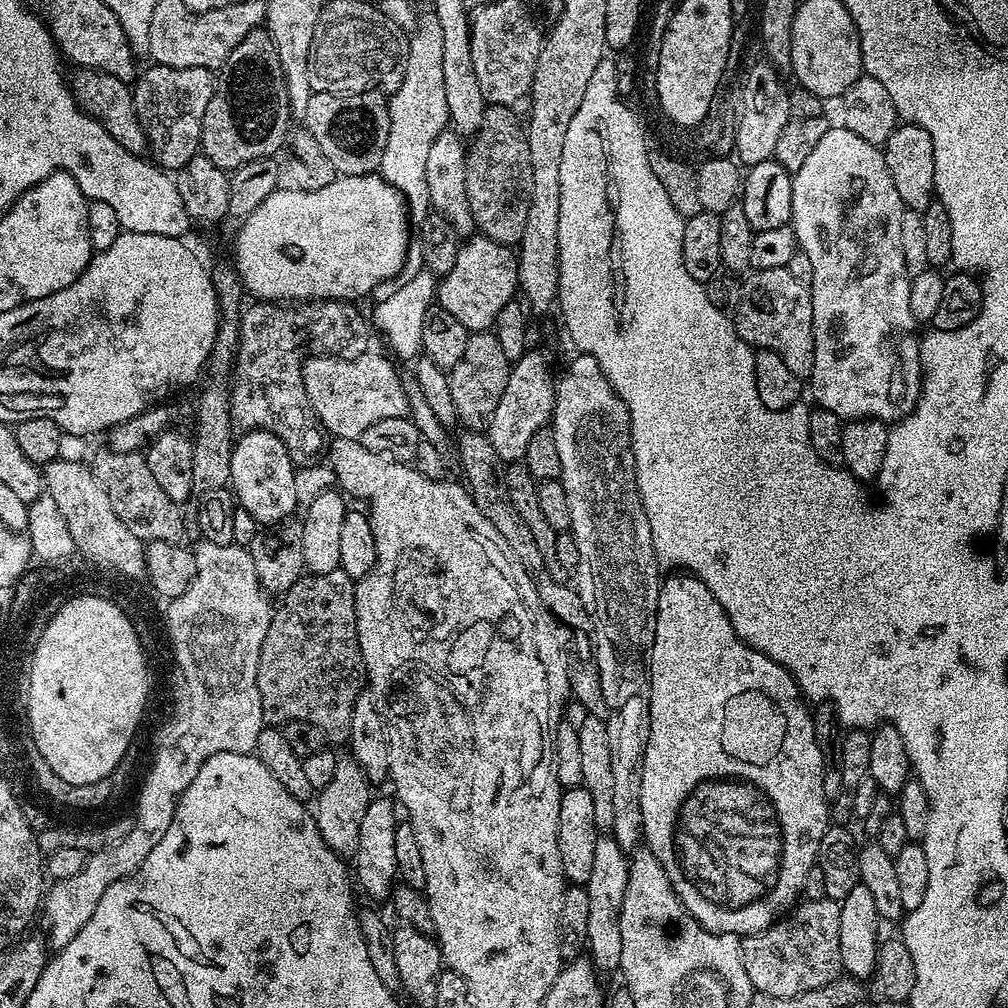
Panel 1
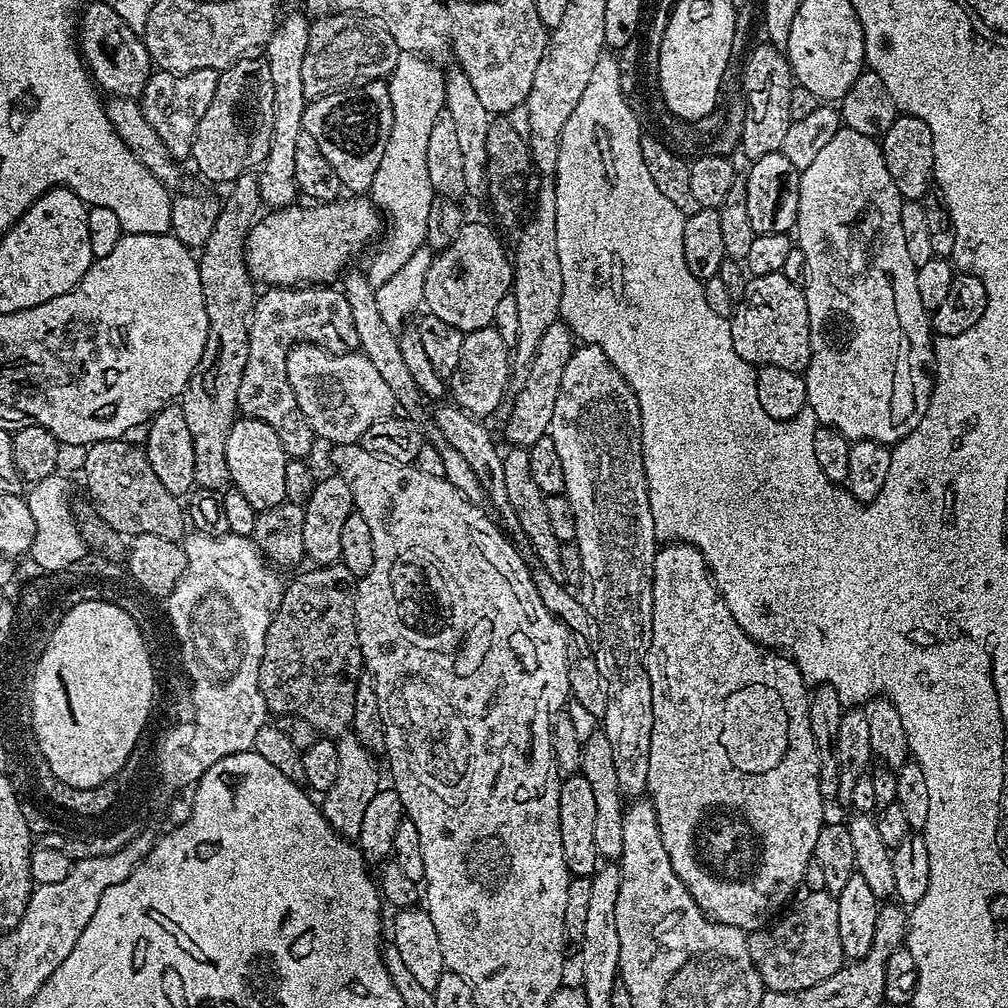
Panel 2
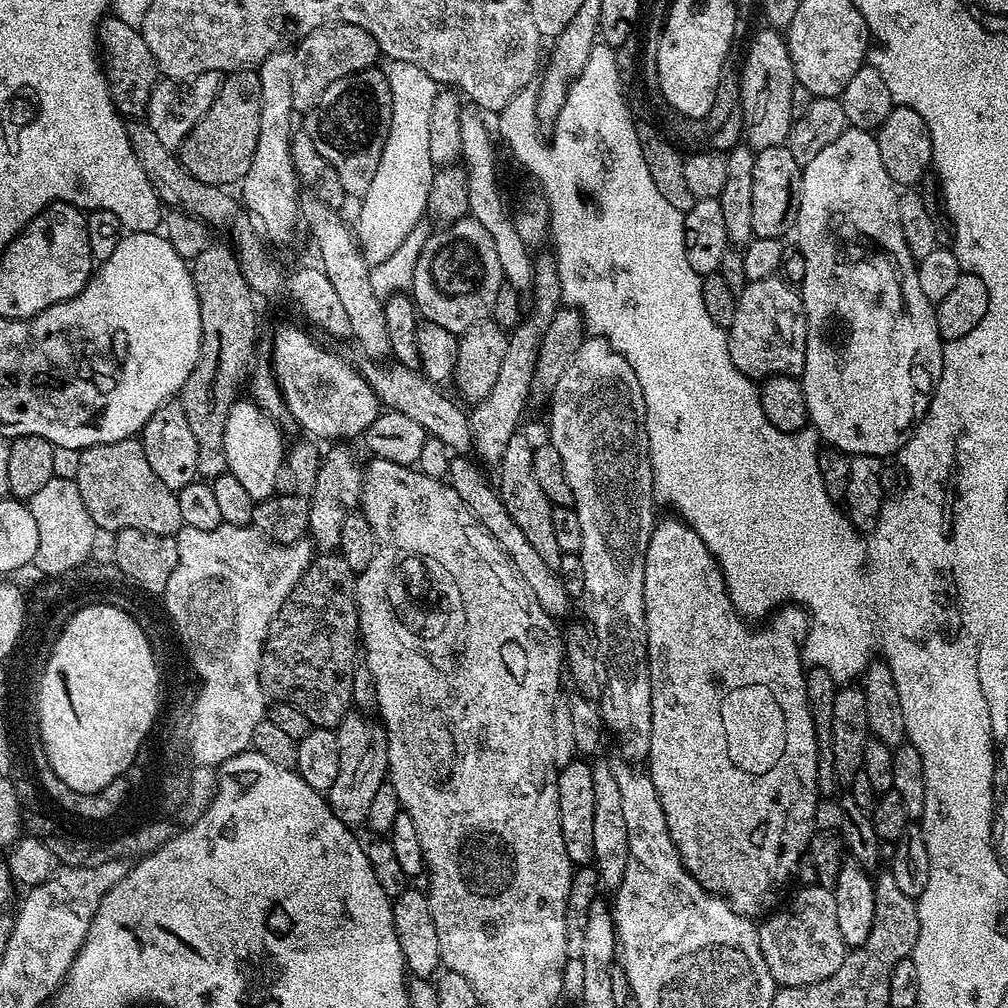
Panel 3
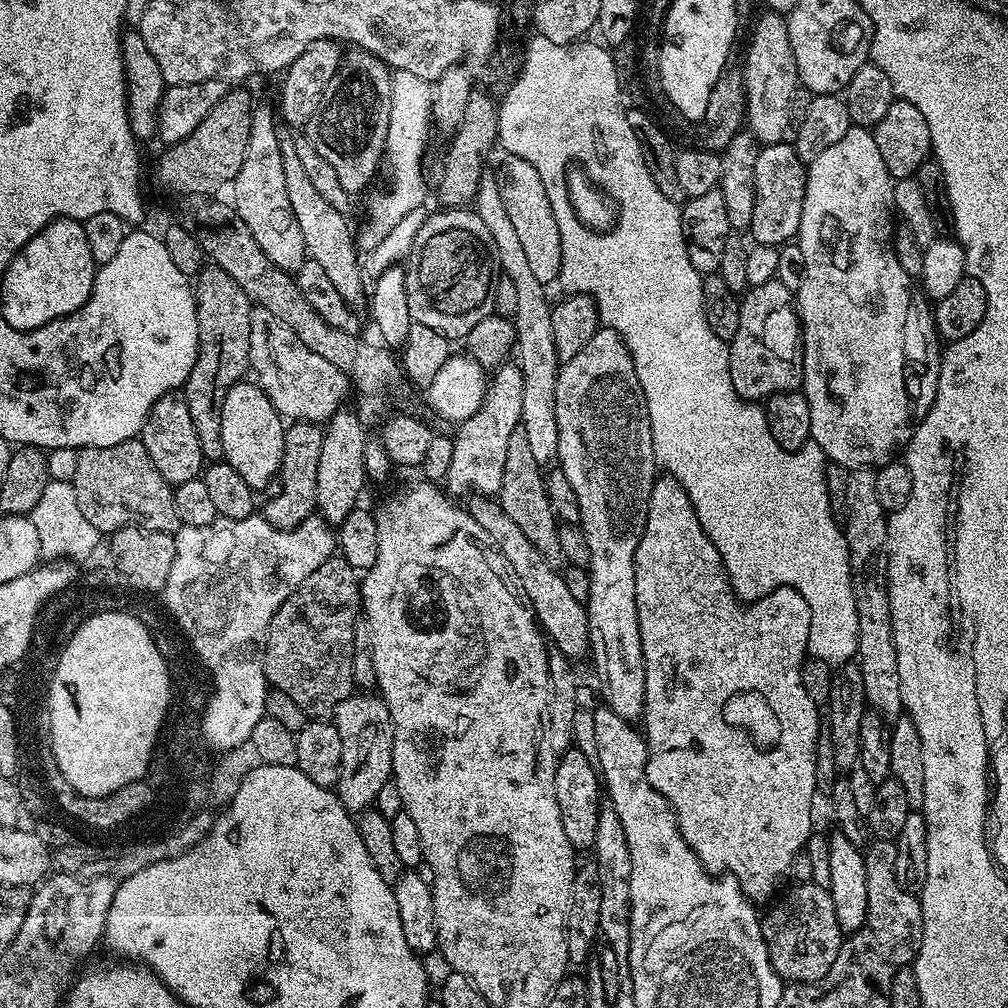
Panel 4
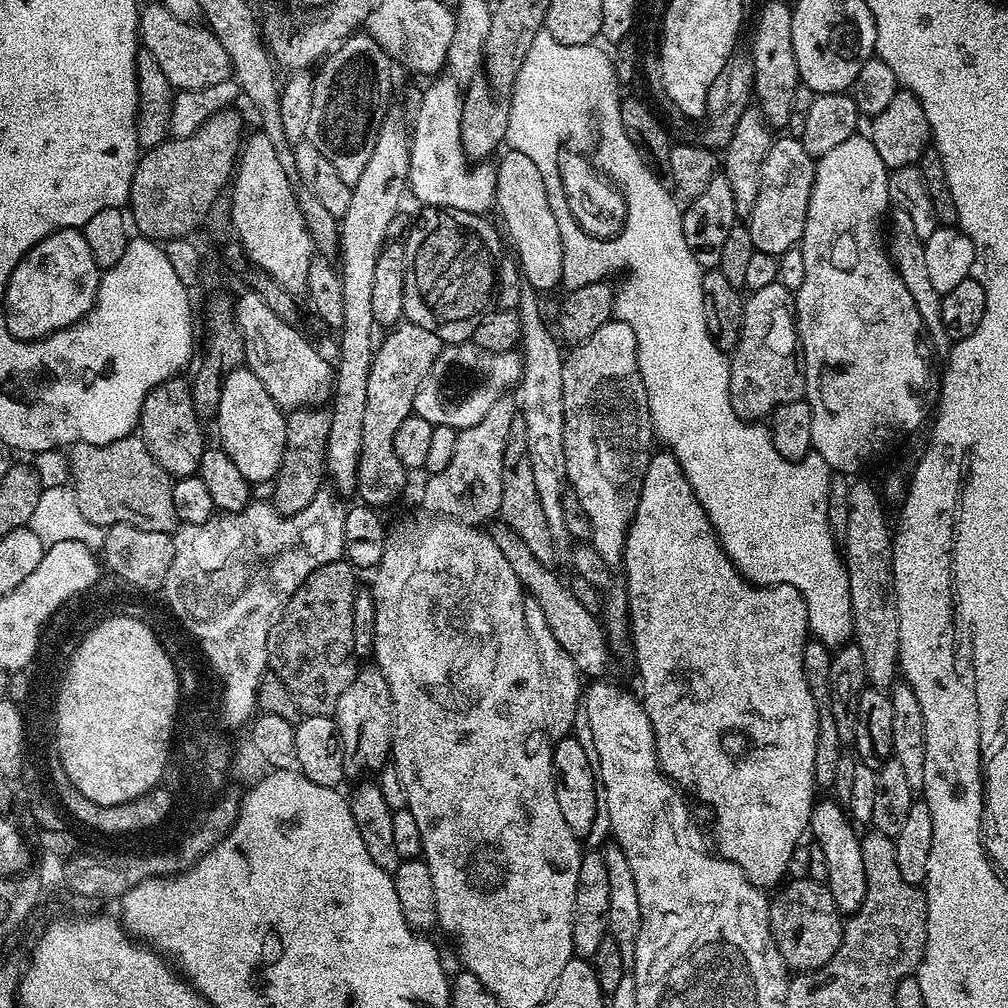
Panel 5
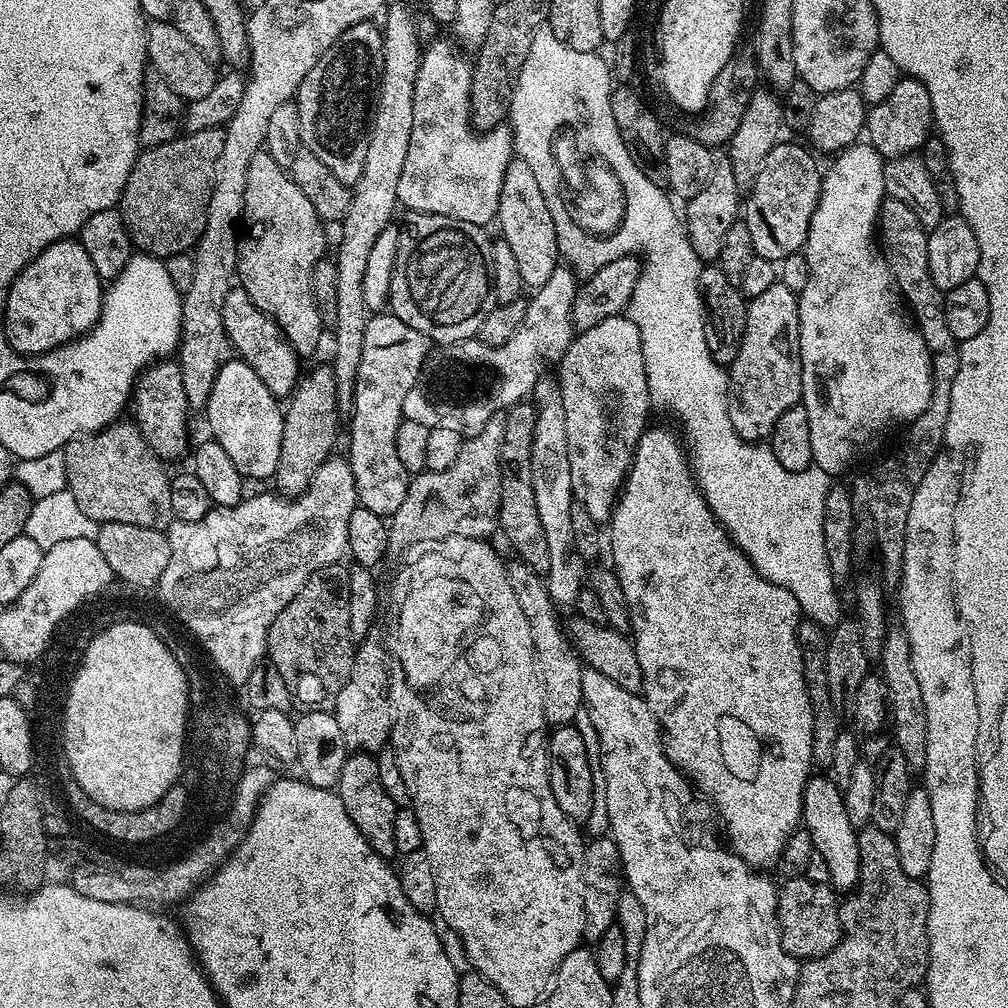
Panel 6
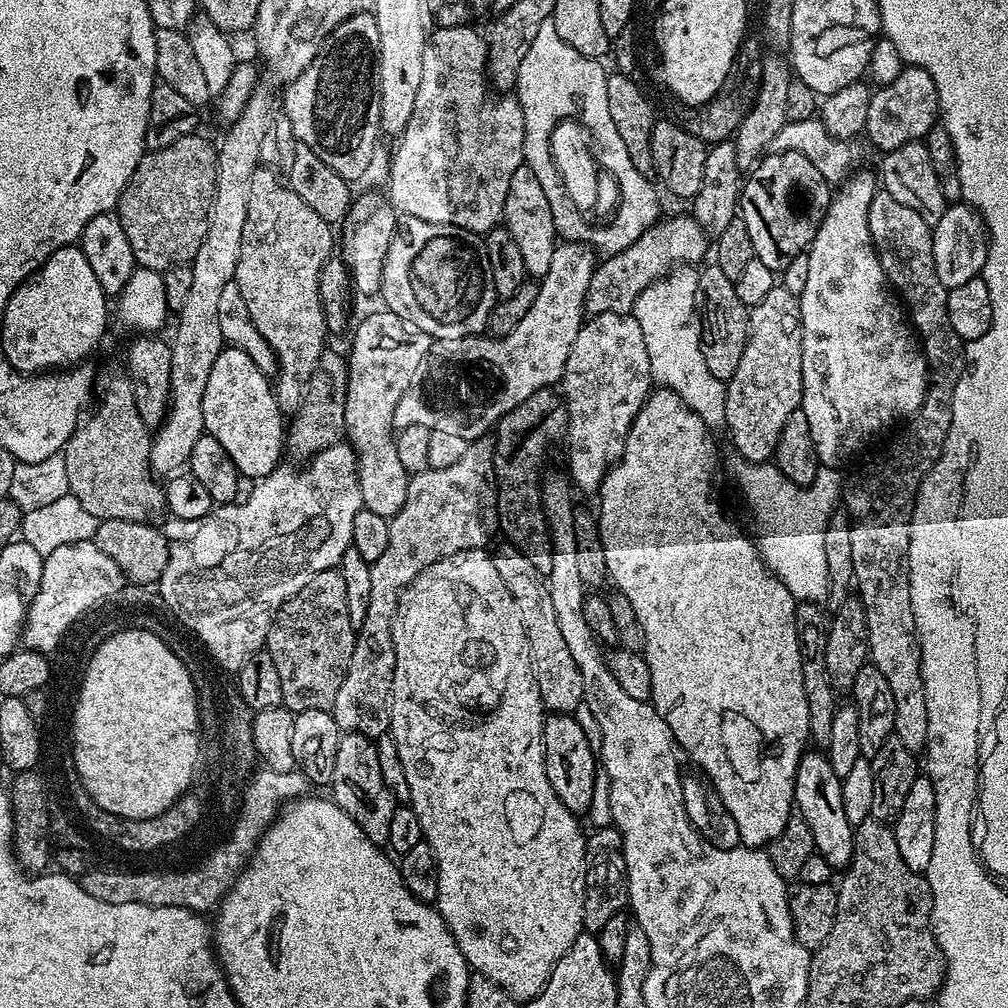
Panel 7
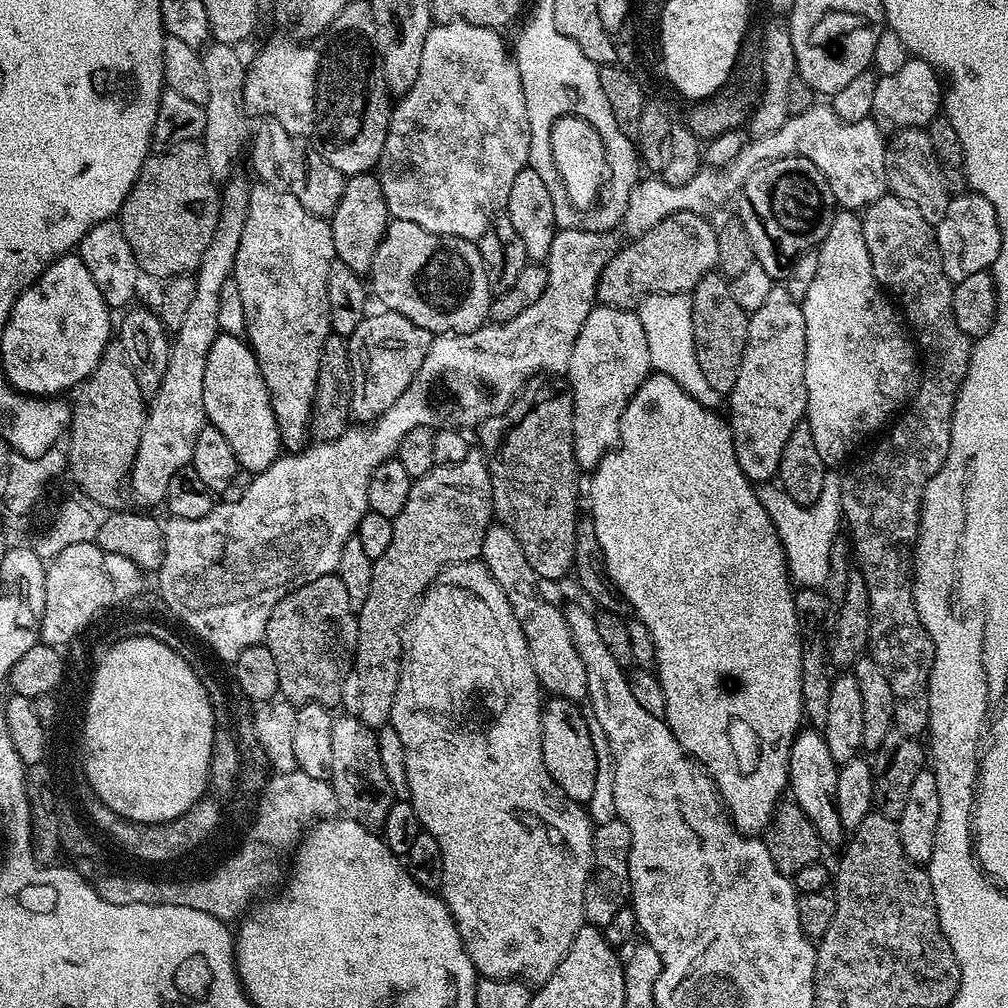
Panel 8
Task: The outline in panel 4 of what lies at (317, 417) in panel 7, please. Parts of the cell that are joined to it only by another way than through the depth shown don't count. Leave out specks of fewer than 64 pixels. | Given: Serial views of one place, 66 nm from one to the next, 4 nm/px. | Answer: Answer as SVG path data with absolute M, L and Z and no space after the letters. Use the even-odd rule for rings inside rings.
M292 422L284 429L284 457L278 473L279 483L284 483L280 493L268 500L262 515L270 526L281 530L296 528L306 517L316 512L316 483L318 482L318 458L322 454L324 428L319 424Z

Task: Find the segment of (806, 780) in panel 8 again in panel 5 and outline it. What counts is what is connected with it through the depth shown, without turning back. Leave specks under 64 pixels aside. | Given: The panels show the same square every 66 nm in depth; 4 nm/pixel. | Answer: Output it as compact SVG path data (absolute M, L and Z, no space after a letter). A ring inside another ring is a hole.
M820 798L812 805L808 827L811 839L822 846L822 854L826 857L826 883L838 910L841 914L856 912L858 906L862 906L862 898L866 898L866 866L862 862L862 836L857 825L835 799Z

